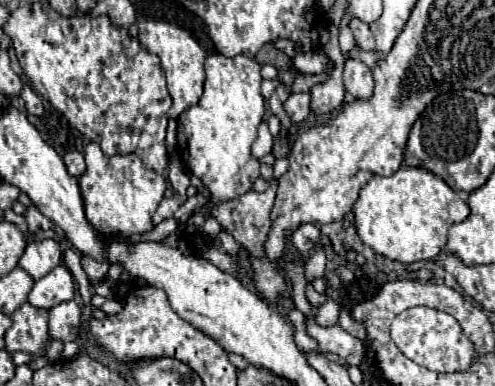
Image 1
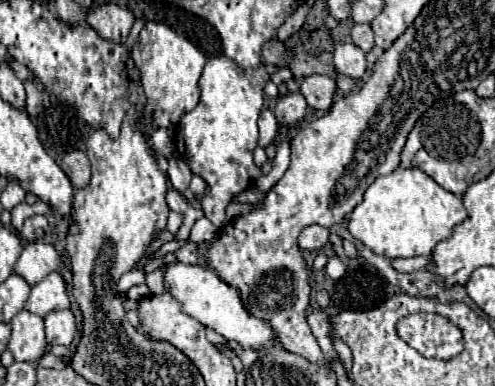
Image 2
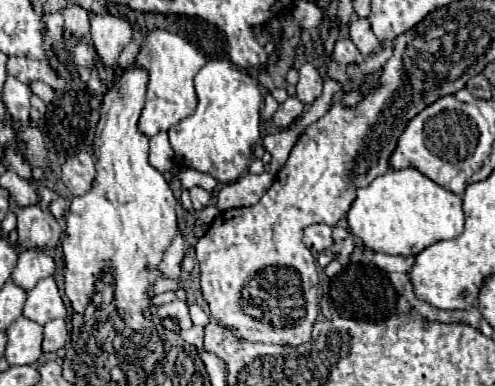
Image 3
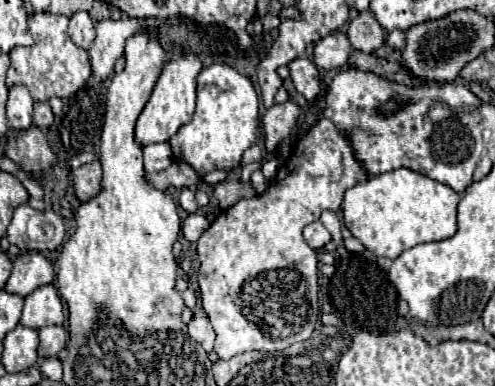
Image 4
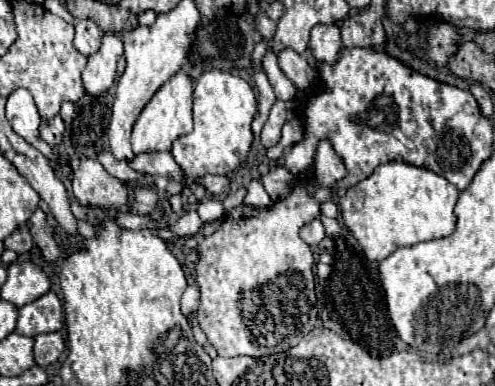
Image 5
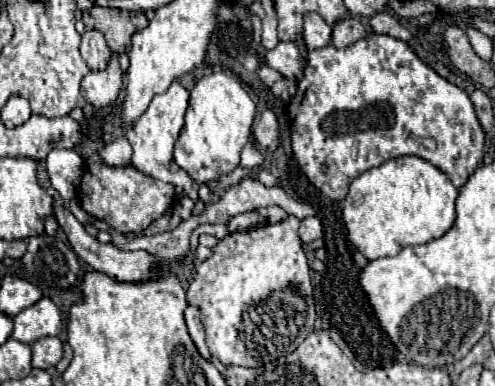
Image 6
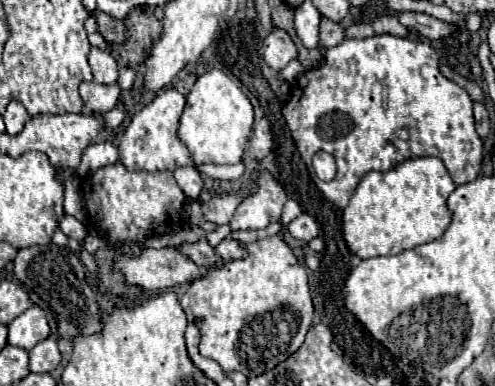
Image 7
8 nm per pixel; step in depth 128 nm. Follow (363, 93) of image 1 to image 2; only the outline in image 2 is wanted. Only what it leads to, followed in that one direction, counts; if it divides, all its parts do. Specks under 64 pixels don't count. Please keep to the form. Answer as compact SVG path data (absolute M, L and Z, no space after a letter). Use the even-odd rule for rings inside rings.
M342 42L334 50L334 66L336 66L338 74L346 74L346 76L360 80L366 70L364 52L360 52L360 48L356 48L354 44Z

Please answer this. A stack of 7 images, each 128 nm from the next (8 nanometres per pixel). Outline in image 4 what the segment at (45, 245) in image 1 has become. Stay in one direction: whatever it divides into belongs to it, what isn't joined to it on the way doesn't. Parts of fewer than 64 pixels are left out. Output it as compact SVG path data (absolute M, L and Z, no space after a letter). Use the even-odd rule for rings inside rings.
M26 252L14 260L12 274L4 286L6 292L26 298L36 288L54 280L52 264L40 252Z

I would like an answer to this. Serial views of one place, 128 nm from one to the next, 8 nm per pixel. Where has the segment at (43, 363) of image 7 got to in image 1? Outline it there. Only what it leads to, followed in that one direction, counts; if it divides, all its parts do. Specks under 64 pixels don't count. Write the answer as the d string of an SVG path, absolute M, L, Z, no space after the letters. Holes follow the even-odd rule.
M74 300L62 302L48 312L48 332L50 338L60 342L76 340L80 328L80 306Z

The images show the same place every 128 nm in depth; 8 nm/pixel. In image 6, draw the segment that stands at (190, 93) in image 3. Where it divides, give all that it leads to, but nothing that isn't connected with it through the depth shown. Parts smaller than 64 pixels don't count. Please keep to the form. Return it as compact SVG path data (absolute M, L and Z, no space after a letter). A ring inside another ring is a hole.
M172 82L166 92L156 94L152 98L148 110L134 122L132 128L128 128L126 138L134 150L132 166L138 168L142 174L152 176L156 180L172 182L172 172L170 172L170 164L174 162L172 152L174 152L174 142L180 136L180 130L184 126L188 98L190 98L190 92L186 88L182 88L180 82Z

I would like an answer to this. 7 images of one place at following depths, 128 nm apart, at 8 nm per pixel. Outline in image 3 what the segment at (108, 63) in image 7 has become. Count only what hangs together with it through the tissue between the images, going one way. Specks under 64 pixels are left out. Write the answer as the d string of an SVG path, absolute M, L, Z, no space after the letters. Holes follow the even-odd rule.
M72 4L62 14L66 20L66 24L64 24L66 32L70 32L76 40L82 40L84 36L90 34L90 20L88 20L88 12L84 8Z

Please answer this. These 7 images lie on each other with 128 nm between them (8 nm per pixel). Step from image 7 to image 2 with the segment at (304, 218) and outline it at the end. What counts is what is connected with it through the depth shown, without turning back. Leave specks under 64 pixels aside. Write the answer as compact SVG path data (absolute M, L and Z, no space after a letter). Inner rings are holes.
M308 226L300 232L300 248L302 250L320 250L328 244L328 234L330 230L324 226Z

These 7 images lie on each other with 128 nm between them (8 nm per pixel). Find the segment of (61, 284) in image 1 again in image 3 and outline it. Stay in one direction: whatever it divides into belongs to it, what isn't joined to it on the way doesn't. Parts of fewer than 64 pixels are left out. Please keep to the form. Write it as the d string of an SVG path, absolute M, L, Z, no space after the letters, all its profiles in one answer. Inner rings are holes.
M52 276L40 280L28 292L28 300L24 304L24 318L34 320L40 326L56 318L66 318L66 308Z

